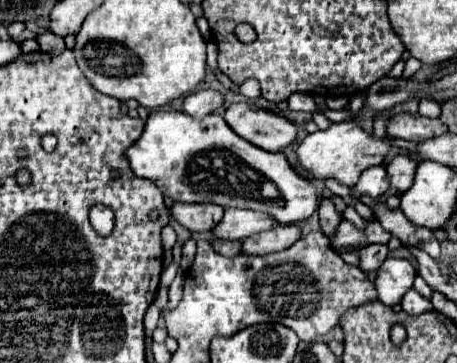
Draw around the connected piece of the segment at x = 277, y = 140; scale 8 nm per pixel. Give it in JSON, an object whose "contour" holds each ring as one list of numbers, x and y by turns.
{"contour":[[250,103,230,105,224,119,234,133,264,151,282,151,296,139,296,127,288,119]]}

